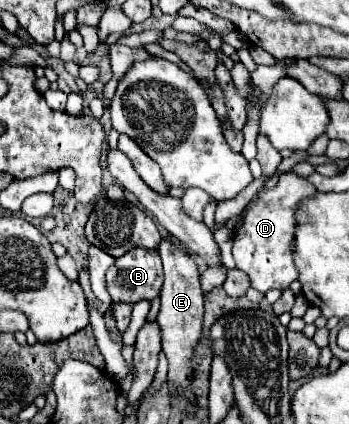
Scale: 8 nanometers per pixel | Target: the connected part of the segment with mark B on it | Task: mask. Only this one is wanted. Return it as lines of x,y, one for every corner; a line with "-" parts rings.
135,247
127,251
123,257
115,261
111,271
107,273
107,289
111,299
125,299
127,303
137,303
137,301
151,301
159,295
161,291
161,257
157,255
155,249
141,249

